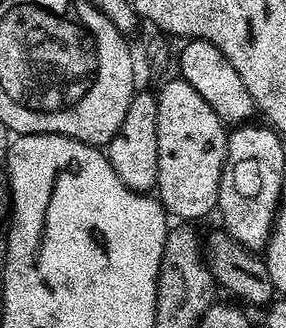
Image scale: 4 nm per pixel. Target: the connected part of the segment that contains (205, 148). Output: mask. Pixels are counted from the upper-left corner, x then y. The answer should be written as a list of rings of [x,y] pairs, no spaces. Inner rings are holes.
[[[174,76],[171,82],[166,82],[162,86],[162,91],[157,91],[158,100],[158,119],[156,120],[156,146],[158,155],[160,156],[160,164],[158,165],[158,184],[156,187],[156,197],[162,203],[167,215],[174,214],[178,220],[190,220],[186,218],[202,218],[209,210],[213,211],[218,205],[218,193],[220,192],[220,180],[222,179],[222,169],[226,163],[226,135],[228,133],[227,123],[220,120],[220,116],[216,116],[216,112],[212,112],[212,108],[208,104],[208,100],[204,100],[200,96],[200,92],[196,92],[196,88],[192,88],[192,84],[185,82],[180,76]]]

